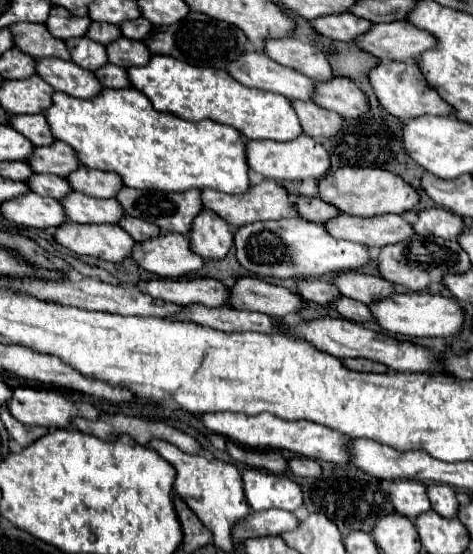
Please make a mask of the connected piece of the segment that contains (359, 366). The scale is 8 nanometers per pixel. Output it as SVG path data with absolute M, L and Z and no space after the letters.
M342 359L342 363L352 371L368 371L368 373L388 373L388 367L370 359Z

